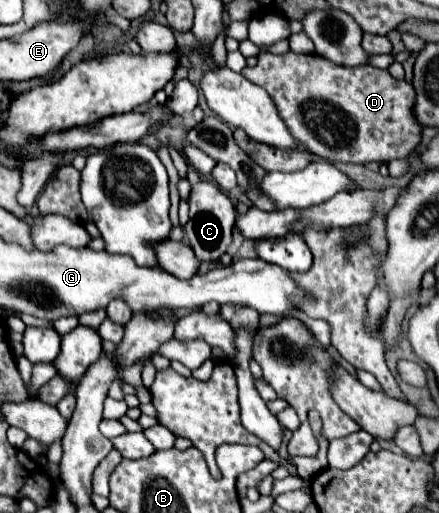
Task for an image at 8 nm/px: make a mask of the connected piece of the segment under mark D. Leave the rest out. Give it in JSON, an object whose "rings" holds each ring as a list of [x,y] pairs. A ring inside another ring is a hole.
{"rings":[[[260,52],[258,64],[254,68],[244,68],[242,76],[250,82],[262,86],[276,102],[276,108],[290,128],[290,132],[312,152],[328,160],[338,162],[390,162],[394,158],[406,158],[420,142],[422,128],[414,124],[414,88],[406,80],[396,80],[388,70],[362,64],[362,68],[342,68],[318,54],[270,54]]]}

